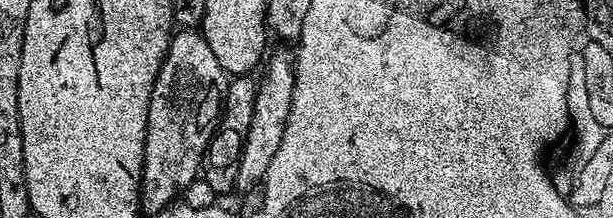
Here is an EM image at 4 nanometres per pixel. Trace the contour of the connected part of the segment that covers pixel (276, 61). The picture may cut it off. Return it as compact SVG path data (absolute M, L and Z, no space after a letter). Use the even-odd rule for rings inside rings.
M278 51L274 56L272 55L265 60L266 72L263 73L262 79L257 80L258 92L256 93L256 105L252 109L252 125L244 141L240 169L236 173L234 182L239 192L250 191L254 186L257 188L263 182L268 173L268 165L272 165L272 157L276 157L276 149L280 149L280 141L284 141L284 129L288 125L288 113L292 109L294 60L291 52Z

